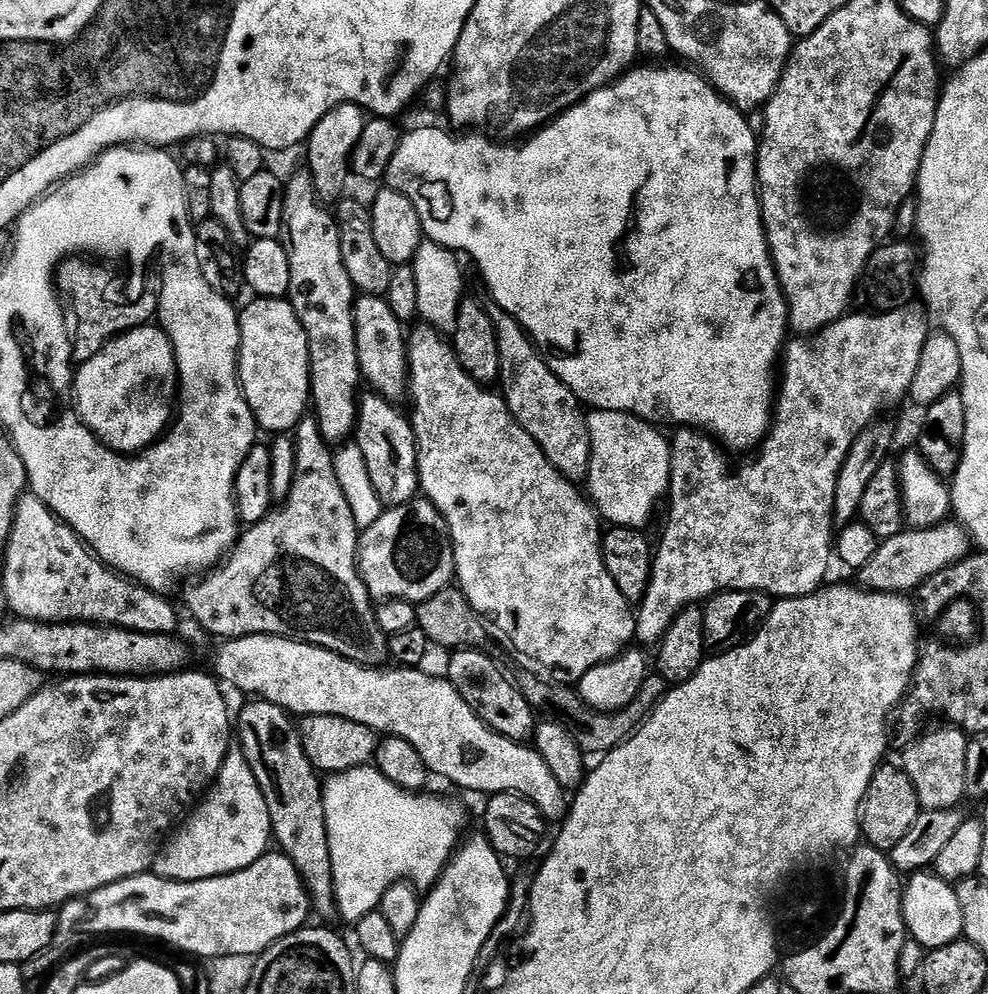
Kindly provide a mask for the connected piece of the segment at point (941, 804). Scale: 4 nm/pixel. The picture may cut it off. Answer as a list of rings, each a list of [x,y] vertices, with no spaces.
[[[948,726],[950,728],[936,728],[933,732],[917,735],[911,744],[903,749],[904,762],[902,769],[912,780],[913,788],[917,792],[917,798],[920,800],[921,809],[929,808],[942,809],[957,807],[963,796],[966,796],[966,750],[968,749],[969,737],[964,729],[957,726]]]

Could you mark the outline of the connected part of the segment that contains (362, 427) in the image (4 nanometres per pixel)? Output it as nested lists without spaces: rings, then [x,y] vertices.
[[[375,390],[361,395],[358,400],[358,415],[354,429],[354,441],[360,447],[360,456],[364,459],[364,468],[368,471],[368,480],[381,500],[381,505],[391,506],[404,504],[408,500],[417,499],[421,491],[420,472],[416,469],[416,431],[412,428],[412,421],[395,408],[393,401]]]

